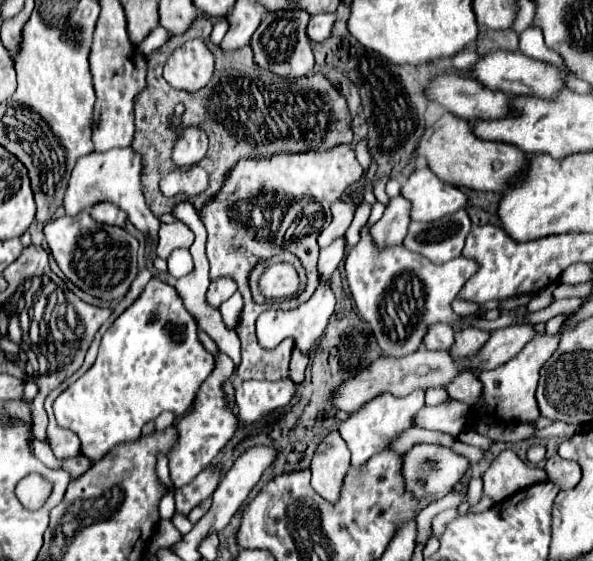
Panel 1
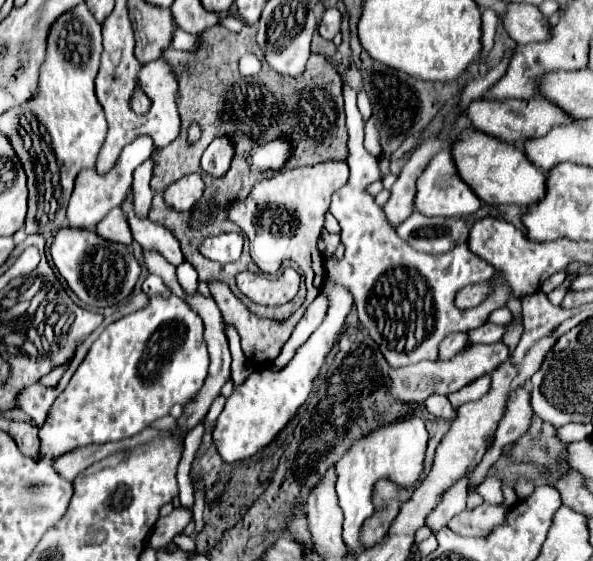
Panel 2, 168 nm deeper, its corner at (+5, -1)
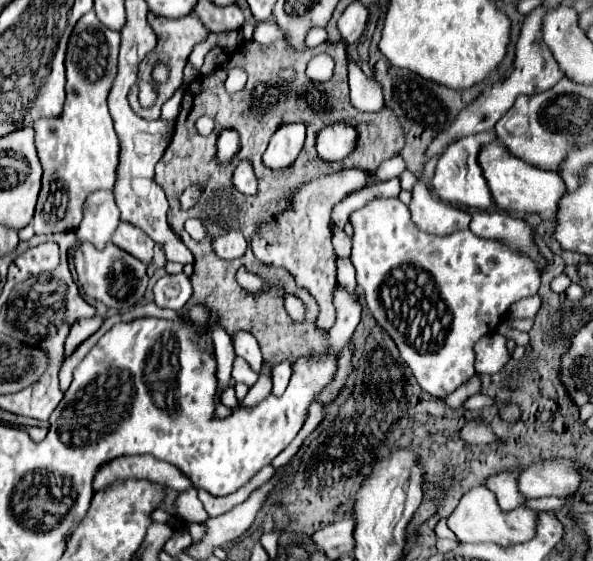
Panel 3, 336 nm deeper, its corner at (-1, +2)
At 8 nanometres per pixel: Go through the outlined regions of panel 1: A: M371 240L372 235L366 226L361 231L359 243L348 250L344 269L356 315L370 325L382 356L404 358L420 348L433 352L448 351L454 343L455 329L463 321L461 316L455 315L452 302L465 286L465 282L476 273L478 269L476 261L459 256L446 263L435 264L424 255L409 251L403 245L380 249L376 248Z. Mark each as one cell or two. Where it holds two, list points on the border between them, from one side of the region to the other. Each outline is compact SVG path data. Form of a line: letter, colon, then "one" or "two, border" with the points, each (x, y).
A: two, border (455, 327), (440, 321), (433, 323), (421, 339), (422, 347)

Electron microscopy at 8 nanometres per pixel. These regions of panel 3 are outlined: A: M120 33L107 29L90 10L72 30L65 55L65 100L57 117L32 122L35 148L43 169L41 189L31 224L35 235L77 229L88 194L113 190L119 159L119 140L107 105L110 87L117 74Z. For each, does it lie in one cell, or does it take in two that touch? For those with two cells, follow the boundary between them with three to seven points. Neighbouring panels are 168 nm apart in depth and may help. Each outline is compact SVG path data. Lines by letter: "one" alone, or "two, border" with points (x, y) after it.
A: one

